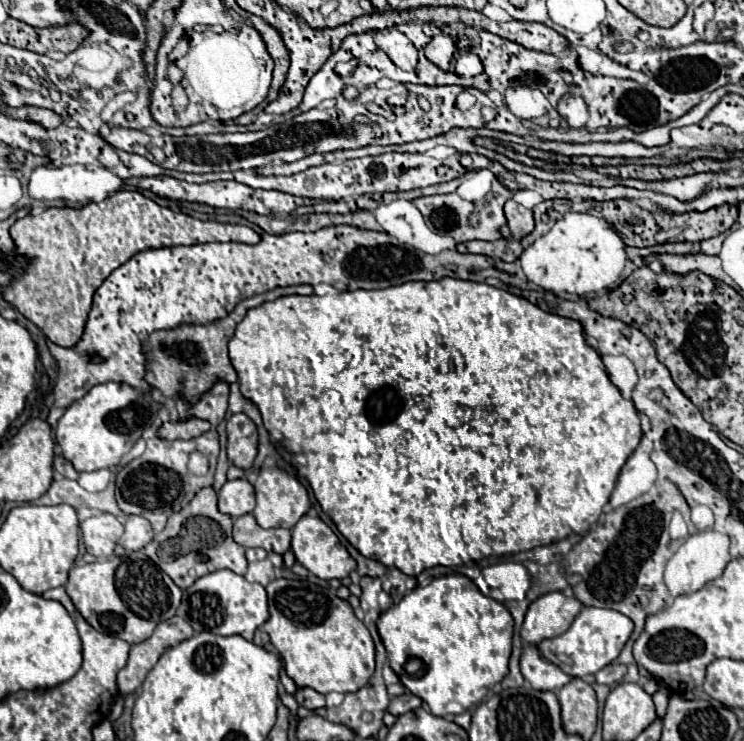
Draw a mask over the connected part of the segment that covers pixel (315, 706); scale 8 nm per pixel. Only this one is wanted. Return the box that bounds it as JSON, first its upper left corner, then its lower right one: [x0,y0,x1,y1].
[295,689,325,711]

